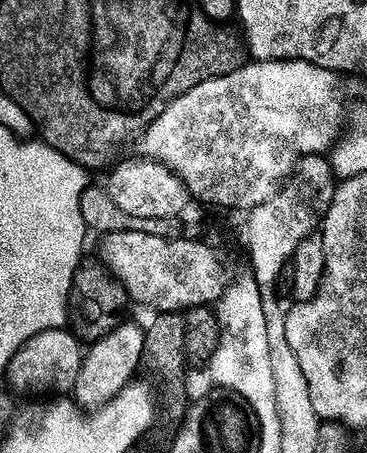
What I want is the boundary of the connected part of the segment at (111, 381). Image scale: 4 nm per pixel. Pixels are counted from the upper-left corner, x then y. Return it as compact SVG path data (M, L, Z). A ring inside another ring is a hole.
M131 320L122 321L111 334L94 341L82 357L79 378L76 379L73 391L74 401L85 410L94 410L103 406L134 379L135 370L142 365L144 350L144 327Z

